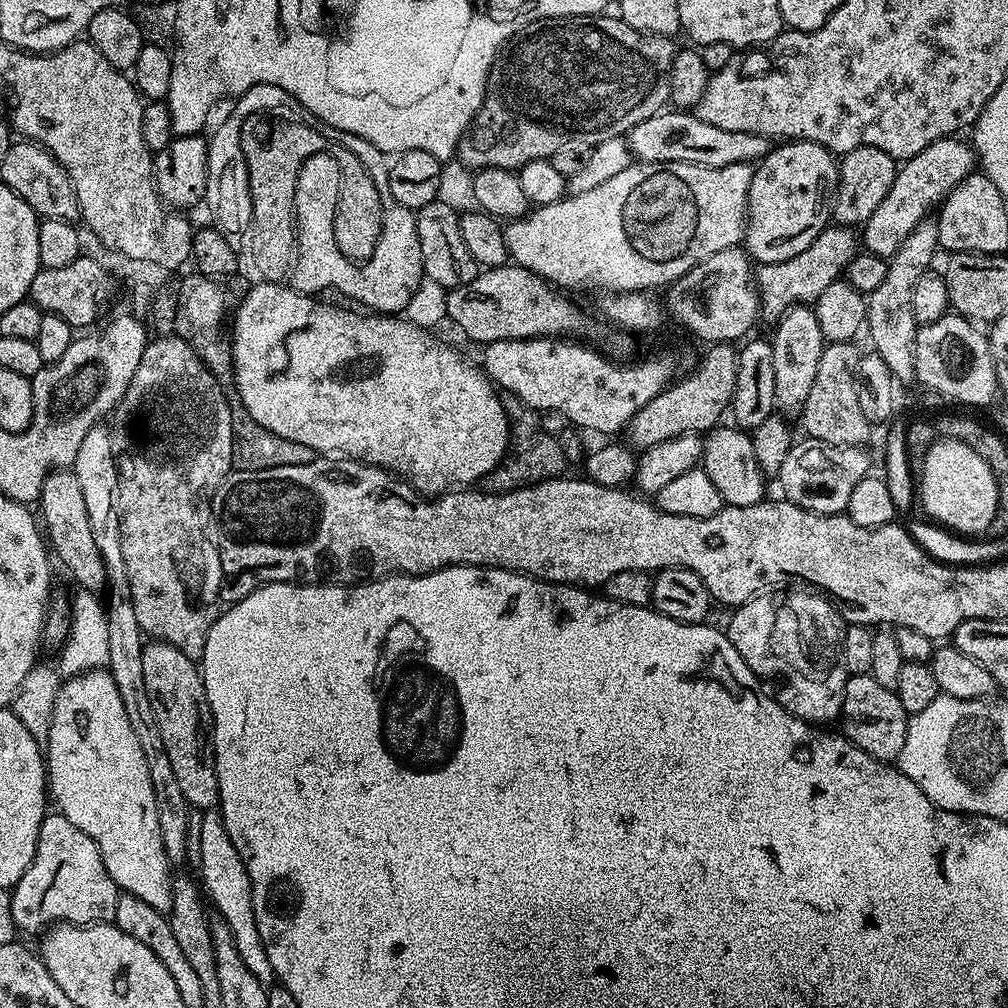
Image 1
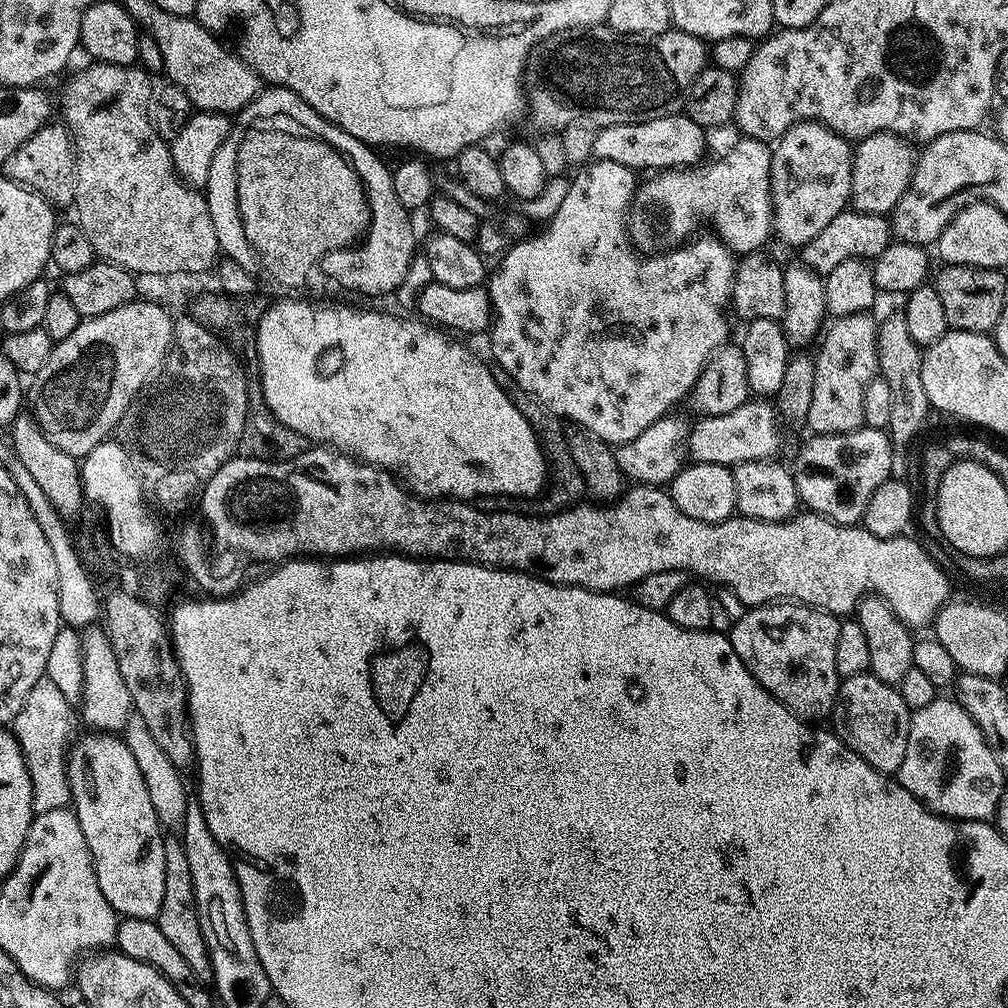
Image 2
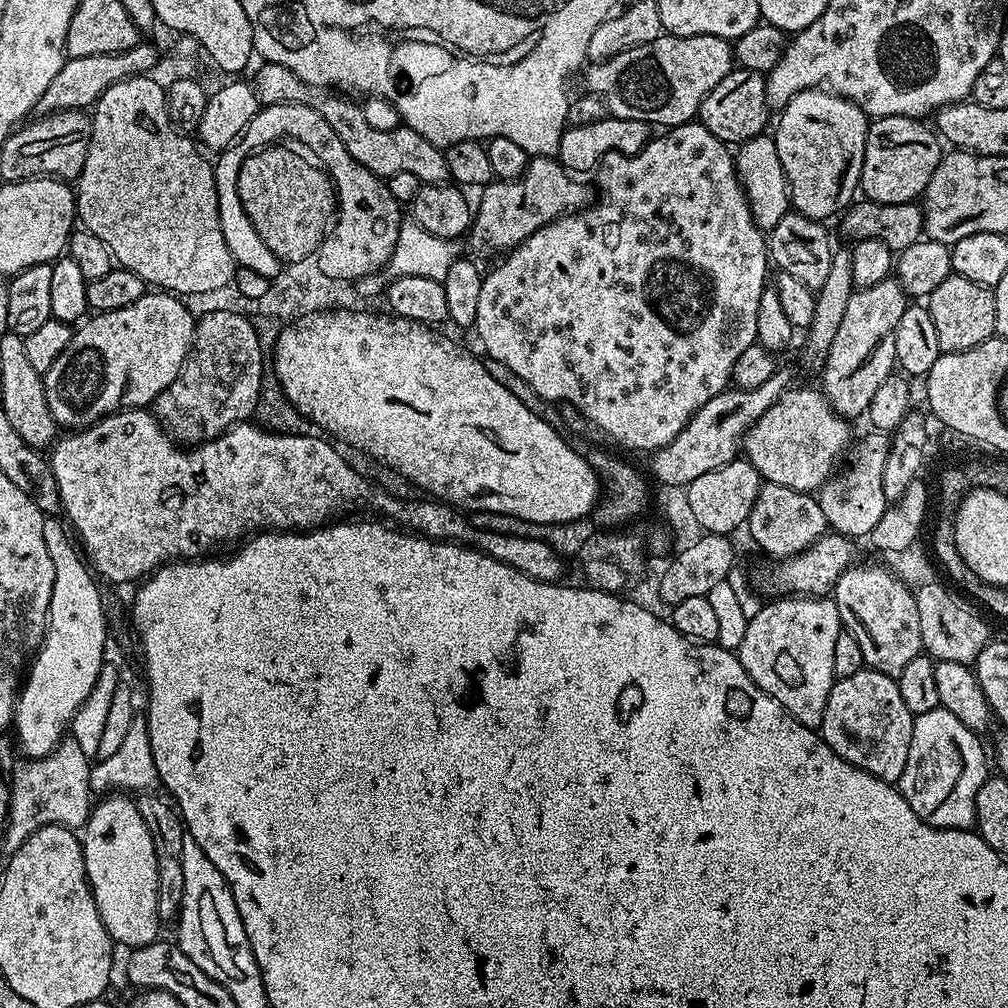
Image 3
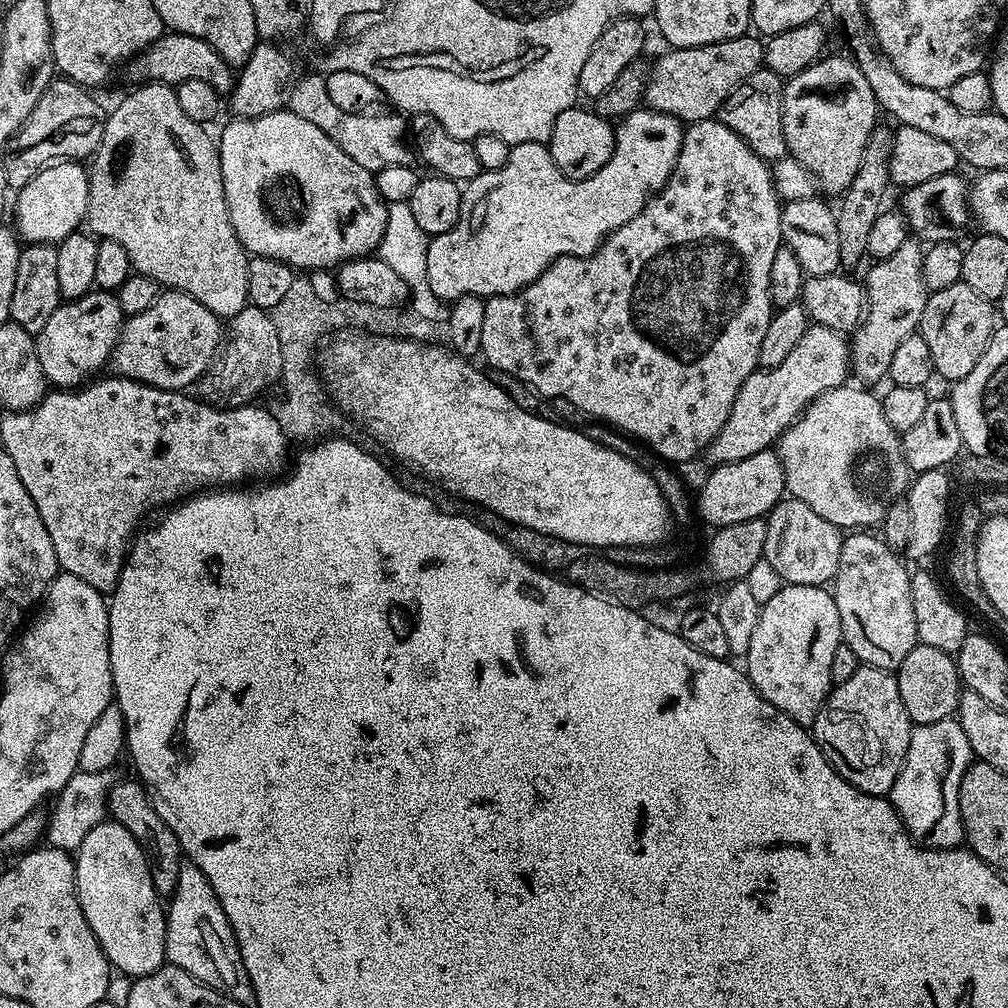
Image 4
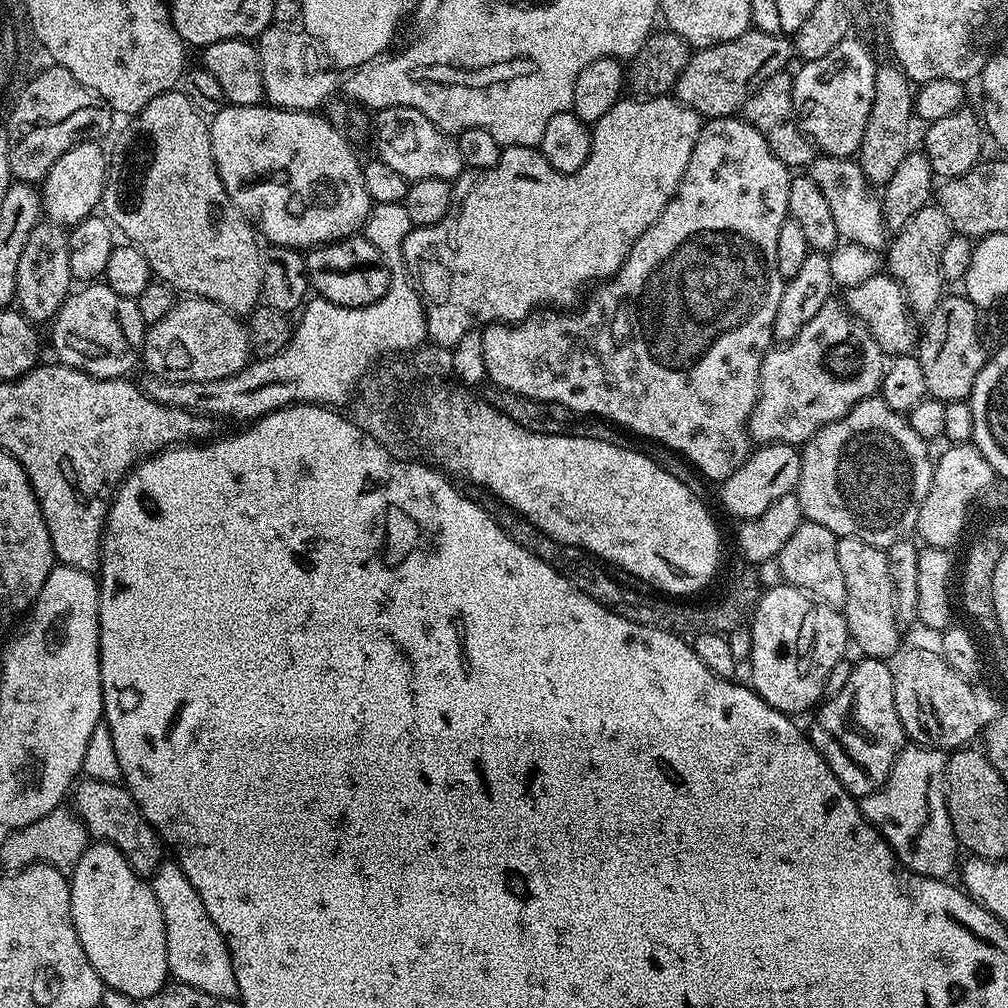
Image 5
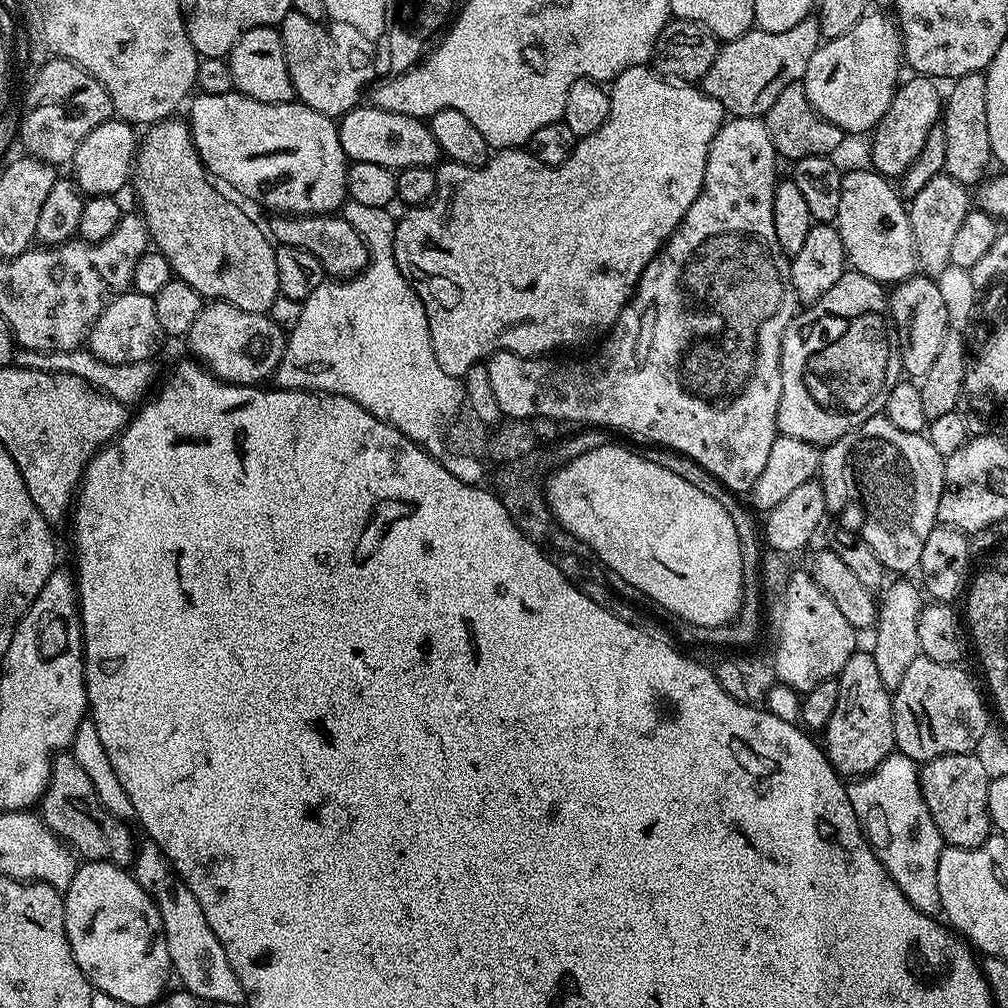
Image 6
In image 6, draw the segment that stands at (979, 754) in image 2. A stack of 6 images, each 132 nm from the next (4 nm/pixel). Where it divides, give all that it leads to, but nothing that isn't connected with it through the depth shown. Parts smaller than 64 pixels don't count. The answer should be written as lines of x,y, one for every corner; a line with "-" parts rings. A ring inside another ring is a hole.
893,751
874,771
853,779
847,789
860,829
876,857
884,863
890,879
918,911
936,916
940,912
938,858
946,845
920,793
917,761

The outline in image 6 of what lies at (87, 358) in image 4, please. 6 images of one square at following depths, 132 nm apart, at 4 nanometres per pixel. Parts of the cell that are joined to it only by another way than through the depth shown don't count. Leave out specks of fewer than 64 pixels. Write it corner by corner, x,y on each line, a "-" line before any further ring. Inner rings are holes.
135,290
120,293
104,307
104,315
97,318
88,333
87,351
104,364
125,364
139,360
152,360
160,340
165,339
152,297

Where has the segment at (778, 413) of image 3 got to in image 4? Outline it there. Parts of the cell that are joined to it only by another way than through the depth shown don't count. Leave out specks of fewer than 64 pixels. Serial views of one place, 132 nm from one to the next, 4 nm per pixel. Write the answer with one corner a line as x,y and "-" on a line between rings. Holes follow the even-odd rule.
845,382
834,390
828,390
826,394
819,396
795,422
780,435
778,441
778,451
780,453
780,461
784,467
784,486
787,495
791,497
791,499
806,502
806,506
810,506
810,510
816,511
821,518
826,518
826,522
830,522
833,526
841,530
872,530
875,529
875,524
876,527
883,525
884,515
890,510
892,504
897,503
897,501
907,493
910,483
910,469
906,461
904,461
901,437
894,430
894,426
890,426
890,422
886,422
886,414
884,413
884,405
881,397
879,395
875,396
872,392
867,392
864,388
867,387
857,386
852,382

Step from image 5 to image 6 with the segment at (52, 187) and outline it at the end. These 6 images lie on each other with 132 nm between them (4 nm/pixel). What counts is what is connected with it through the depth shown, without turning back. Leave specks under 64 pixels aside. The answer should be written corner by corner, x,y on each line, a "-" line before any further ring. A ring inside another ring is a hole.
113,118
94,126
90,134
78,146
70,161
71,175
84,193
90,196
116,196
124,187
129,187
134,176
136,150
138,147
138,132
128,121

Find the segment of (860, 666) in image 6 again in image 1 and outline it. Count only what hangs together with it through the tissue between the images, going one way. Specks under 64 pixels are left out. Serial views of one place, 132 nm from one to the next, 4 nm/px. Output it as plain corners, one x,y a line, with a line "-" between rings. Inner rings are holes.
849,676
844,687
844,697
840,707
838,724
841,724
843,735
854,746
861,748
875,760
885,762
899,761
900,751
906,743
908,733
909,712
902,706
893,689
874,682
867,676

